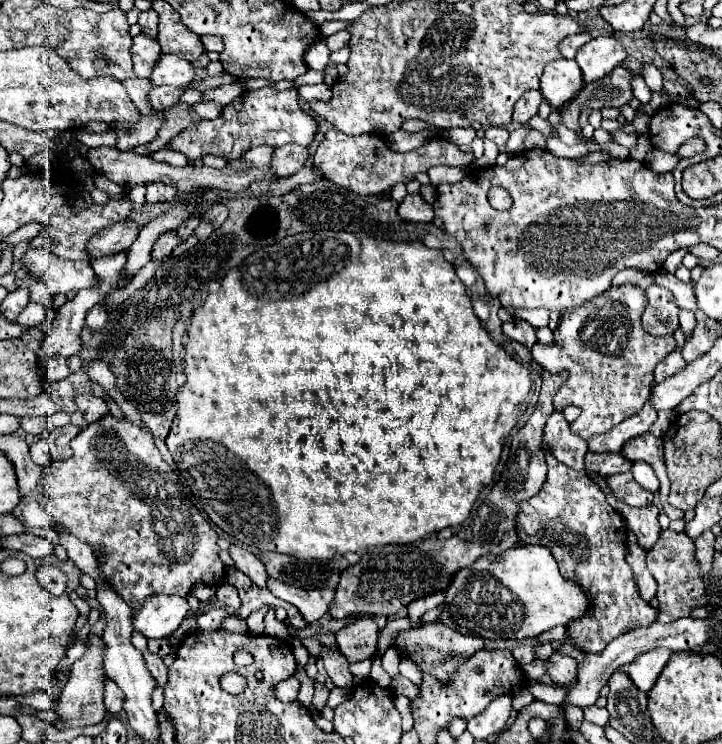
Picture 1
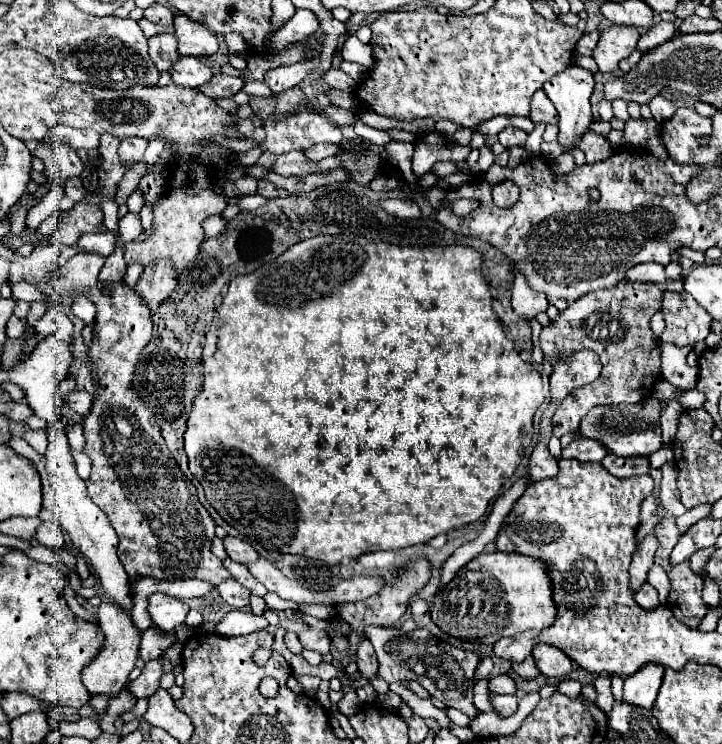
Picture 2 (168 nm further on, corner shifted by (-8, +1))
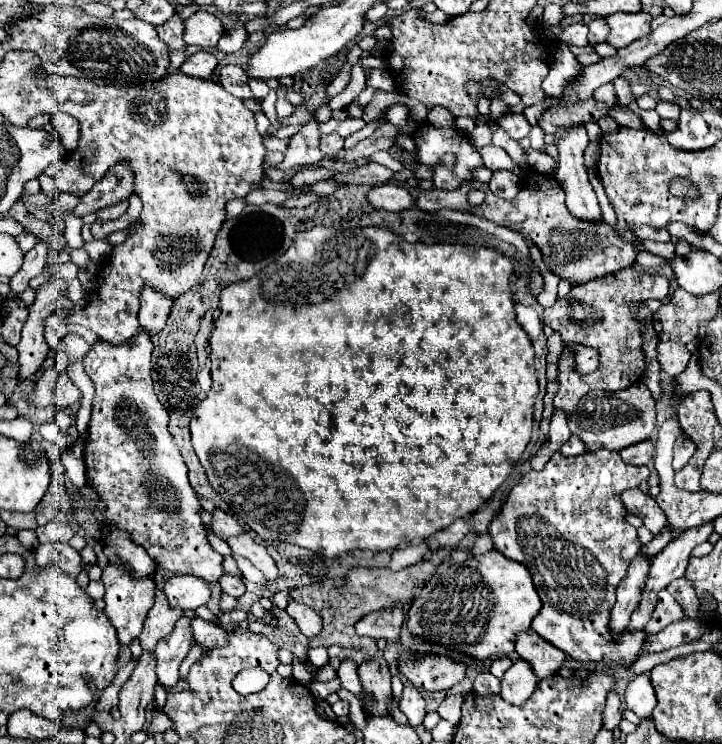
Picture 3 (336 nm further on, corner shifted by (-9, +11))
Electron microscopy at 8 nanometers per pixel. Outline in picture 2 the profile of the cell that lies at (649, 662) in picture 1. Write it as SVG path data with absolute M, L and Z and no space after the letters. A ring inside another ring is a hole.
M647 665L635 675L629 675L623 687L623 701L635 707L651 709L657 691L661 687L661 679L663 679L663 667L659 665Z

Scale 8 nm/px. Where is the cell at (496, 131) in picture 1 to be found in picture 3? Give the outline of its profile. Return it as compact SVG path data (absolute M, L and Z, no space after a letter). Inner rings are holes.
M504 113L504 115L498 117L498 123L500 123L500 127L502 127L512 139L516 139L516 141L524 139L524 137L528 135L528 131L530 131L530 125L528 125L528 121L526 121L524 115Z

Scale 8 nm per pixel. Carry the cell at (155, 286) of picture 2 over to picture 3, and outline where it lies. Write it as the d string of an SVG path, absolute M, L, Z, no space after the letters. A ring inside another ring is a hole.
M144 285L140 291L140 329L144 329L150 335L156 335L168 319L168 313L172 309L172 299L160 295L160 291L152 285Z

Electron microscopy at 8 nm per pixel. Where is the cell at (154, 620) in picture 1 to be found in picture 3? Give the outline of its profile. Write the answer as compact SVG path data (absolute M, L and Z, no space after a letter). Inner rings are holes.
M174 575L166 581L164 595L170 607L178 607L186 611L186 609L198 609L200 605L206 605L210 599L210 589L208 583L200 581L194 575Z

